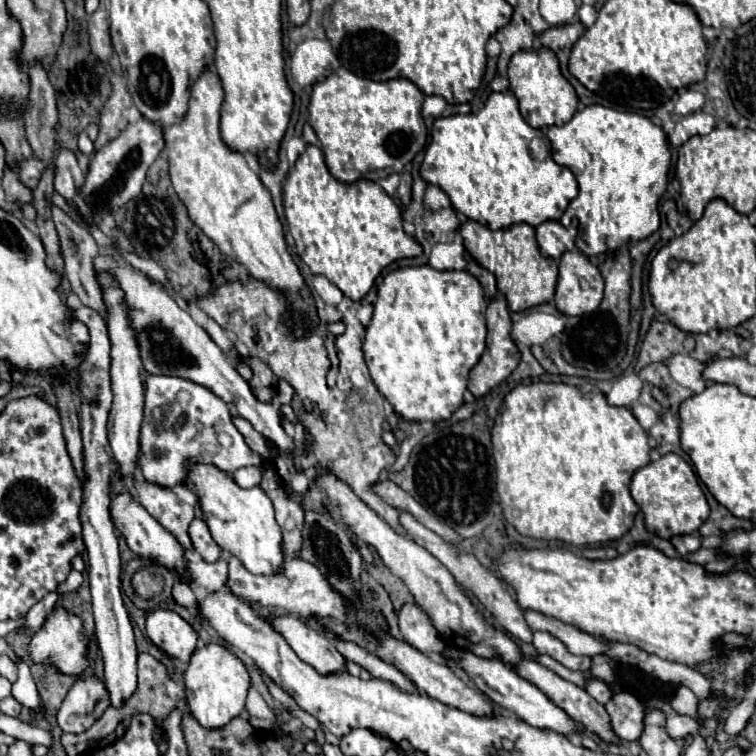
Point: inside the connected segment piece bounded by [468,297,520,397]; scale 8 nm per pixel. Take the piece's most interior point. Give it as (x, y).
(501, 356)

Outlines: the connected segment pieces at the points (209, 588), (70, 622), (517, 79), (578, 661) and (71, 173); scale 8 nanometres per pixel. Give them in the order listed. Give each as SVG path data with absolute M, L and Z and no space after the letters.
M185 548L185 555L190 571L190 588L199 602L210 593L228 592L225 588L228 557L220 557L216 563L206 563L193 548Z
M64 609L52 611L46 617L44 627L34 633L28 651L30 651L30 657L36 663L52 663L66 675L82 675L86 665L88 665L88 661L86 661L88 647L86 647L86 637L84 637L84 629L82 629L80 617L70 615Z
M546 47L528 49L528 51L518 51L516 55L512 55L508 63L508 79L510 79L512 93L516 95L520 103L520 113L524 115L524 121L528 125L536 129L564 125L576 113L576 107L578 107L576 91L560 73L558 57L552 49L546 49Z
M562 651L562 665L574 671L589 671L591 666L591 657L578 657L572 655L570 651Z
M60 149L56 155L56 171L54 171L54 189L64 197L72 199L84 183L84 173L78 167L76 155L68 149Z

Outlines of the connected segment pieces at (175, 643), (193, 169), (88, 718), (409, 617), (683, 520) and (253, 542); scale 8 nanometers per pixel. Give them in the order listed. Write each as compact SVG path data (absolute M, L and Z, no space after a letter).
M156 609L146 619L146 635L166 655L188 661L196 649L196 631L174 611Z
M208 69L192 87L190 107L184 121L164 129L164 145L168 151L174 191L184 201L190 219L226 257L244 265L250 277L266 283L274 291L284 291L284 295L292 299L292 307L296 307L296 319L292 319L292 337L304 339L320 321L316 315L316 305L312 303L312 293L308 291L308 285L286 249L284 231L276 217L268 189L248 167L244 155L230 151L220 139L222 101L224 89L220 79Z
M78 677L68 689L56 719L66 733L88 731L98 717L110 707L110 695L102 679L98 677Z
M404 603L398 613L400 633L404 639L422 653L442 653L444 641L438 639L438 631L432 625L430 617L422 611L422 607L414 603Z
M666 453L658 461L652 461L646 467L638 469L630 483L630 495L644 513L646 529L662 539L694 533L710 515L706 495L698 483L694 469L676 453Z
M192 465L184 487L200 497L212 539L224 553L240 559L240 563L254 575L276 575L282 571L286 561L282 529L274 519L272 501L260 487L242 489L228 473L222 473L214 465Z

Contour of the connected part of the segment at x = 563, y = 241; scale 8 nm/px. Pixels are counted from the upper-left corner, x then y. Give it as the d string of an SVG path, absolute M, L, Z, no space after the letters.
M546 221L546 223L538 225L536 239L540 245L540 253L544 257L552 257L552 259L560 259L560 255L564 251L572 251L576 247L574 237L560 221Z

